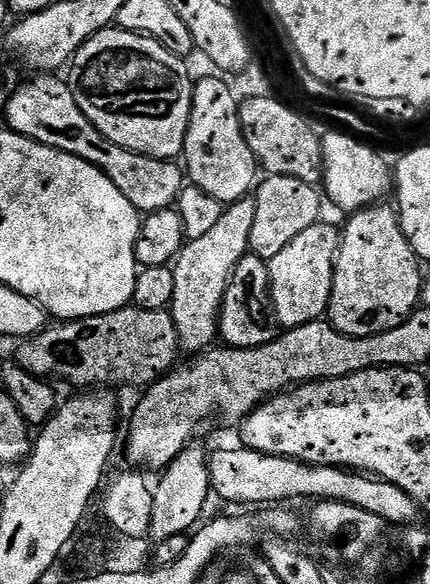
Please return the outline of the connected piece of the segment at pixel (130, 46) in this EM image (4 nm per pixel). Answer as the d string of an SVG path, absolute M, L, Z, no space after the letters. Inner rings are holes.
M109 27L94 34L76 52L67 70L69 73L66 73L66 80L78 107L103 137L123 149L166 161L179 158L183 154L190 123L194 77L188 74L184 64L181 58L175 57L165 45L158 43L153 37L131 33L119 27Z

